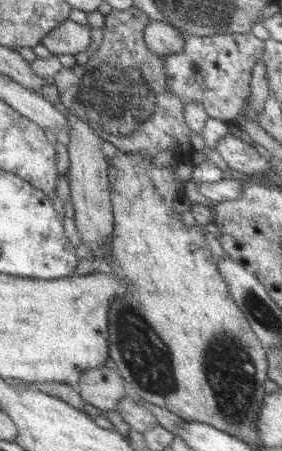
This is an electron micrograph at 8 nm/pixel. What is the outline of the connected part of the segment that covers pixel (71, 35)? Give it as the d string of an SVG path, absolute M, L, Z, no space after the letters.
M68 20L57 24L55 29L47 33L45 39L41 39L41 46L44 46L52 55L71 55L86 51L90 45L89 30L87 26Z

